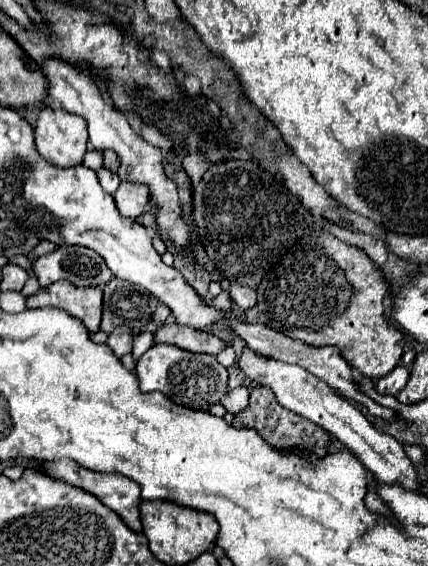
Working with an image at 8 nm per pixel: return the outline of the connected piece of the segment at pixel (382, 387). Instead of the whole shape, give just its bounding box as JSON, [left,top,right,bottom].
[376,366,410,396]

